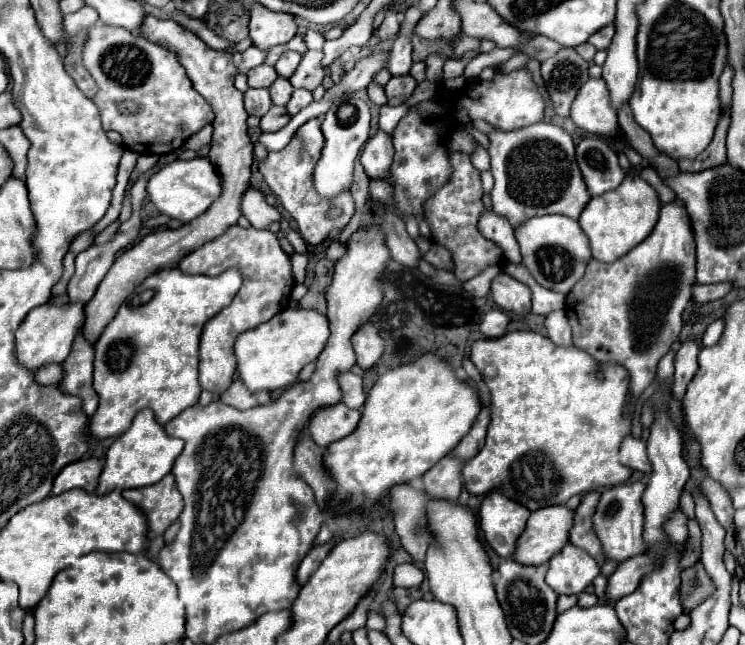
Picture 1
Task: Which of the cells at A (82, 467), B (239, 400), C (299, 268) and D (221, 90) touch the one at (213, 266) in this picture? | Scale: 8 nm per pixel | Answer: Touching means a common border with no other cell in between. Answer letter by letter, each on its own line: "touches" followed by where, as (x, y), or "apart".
A: apart
B: touches (227, 388)
C: touches (291, 270)
D: touches (205, 243)

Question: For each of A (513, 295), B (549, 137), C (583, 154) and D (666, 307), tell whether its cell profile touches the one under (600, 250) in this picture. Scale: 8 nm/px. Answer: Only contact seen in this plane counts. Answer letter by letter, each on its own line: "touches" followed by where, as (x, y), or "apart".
A: apart
B: touches (583, 208)
C: touches (611, 189)
D: touches (632, 247)

